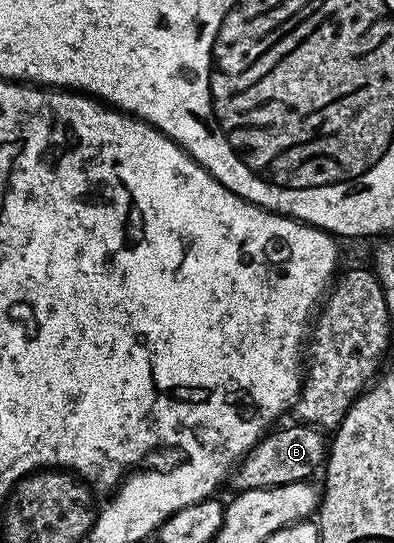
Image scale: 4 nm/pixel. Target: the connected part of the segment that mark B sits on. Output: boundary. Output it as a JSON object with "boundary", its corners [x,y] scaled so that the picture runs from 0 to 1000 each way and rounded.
{"boundary":[[[718,781],[713,786],[688,790],[673,805],[647,816],[642,827],[627,831],[622,842],[594,858],[579,880],[586,902],[617,908],[660,897],[711,897],[754,886],[787,886],[794,871],[820,862],[832,840],[830,799],[805,783],[744,781]]]}

